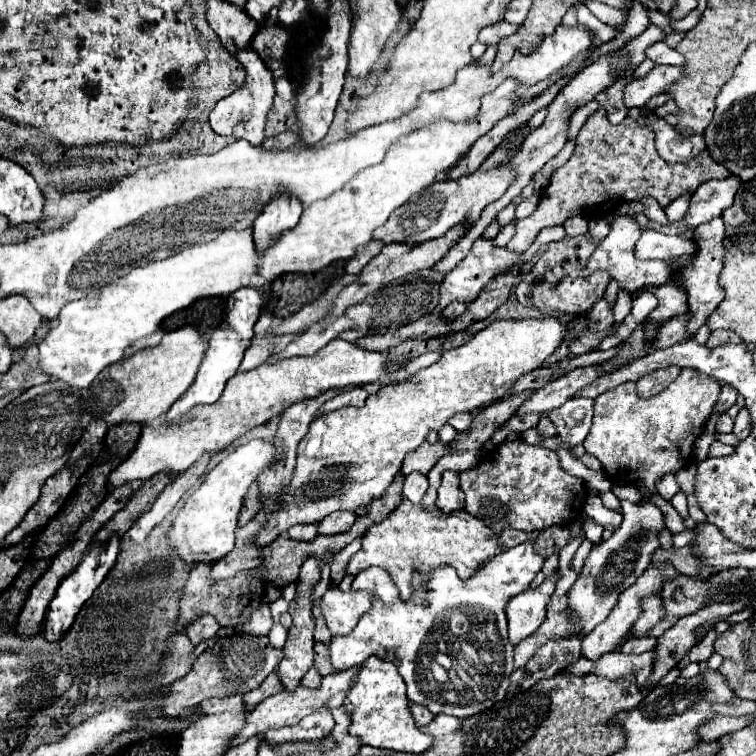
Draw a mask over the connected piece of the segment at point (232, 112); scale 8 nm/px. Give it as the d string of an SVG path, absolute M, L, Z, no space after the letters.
M254 49L240 51L236 57L238 57L238 61L244 65L244 69L248 73L246 83L244 83L244 87L240 87L232 95L228 95L228 97L224 97L222 101L216 103L214 111L210 113L210 123L234 123L230 127L230 133L236 139L246 139L252 145L262 145L264 143L264 129L266 129L268 113L272 109L272 101L274 101L274 95L276 95L274 77L266 69L266 65L262 63L262 59L254 53Z

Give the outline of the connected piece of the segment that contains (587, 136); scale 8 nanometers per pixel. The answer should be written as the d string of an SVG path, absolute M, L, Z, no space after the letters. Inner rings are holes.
M600 107L594 115L586 119L584 127L580 129L576 139L576 151L570 161L552 173L546 191L542 191L542 199L536 211L516 221L516 235L506 247L510 251L524 253L532 245L540 229L548 225L562 225L568 217L592 217L590 213L594 213L596 209L612 211L620 203L642 197L654 197L660 207L666 207L680 195L694 193L696 187L704 181L724 177L732 177L732 173L724 165L718 165L708 155L708 151L698 153L698 157L690 163L670 165L662 161L654 145L654 133L648 127L640 125L632 117L628 117L620 125L612 125L606 119L604 109Z

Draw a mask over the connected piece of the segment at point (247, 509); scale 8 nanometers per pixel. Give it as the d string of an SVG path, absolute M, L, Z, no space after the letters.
M252 483L252 487L248 489L246 497L244 497L244 507L240 511L240 525L246 525L250 519L254 519L262 509L262 501L260 501L260 491L258 491L258 483Z

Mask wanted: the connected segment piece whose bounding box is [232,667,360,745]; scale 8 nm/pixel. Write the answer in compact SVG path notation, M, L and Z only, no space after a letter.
M352 667L352 669L346 669L346 671L334 671L326 677L322 677L322 683L320 687L316 689L308 689L308 687L298 687L294 693L288 693L288 691L280 691L268 699L264 699L260 705L256 705L248 717L246 717L246 727L236 735L236 739L232 741L232 745L240 745L244 741L248 741L250 737L254 735L260 735L268 729L280 729L280 727L288 727L288 725L298 725L306 715L314 713L316 709L322 709L322 707L328 707L328 709L336 709L344 703L344 697L348 695L348 689L352 687L352 681L356 679L356 673L360 671L360 667Z

